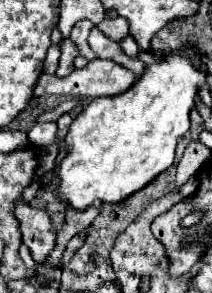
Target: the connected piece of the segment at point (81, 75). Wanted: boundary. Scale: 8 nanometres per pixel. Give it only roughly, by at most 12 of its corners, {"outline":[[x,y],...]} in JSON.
{"outline":[[94,59],[66,79],[42,73],[34,97],[124,93],[136,75]]}

